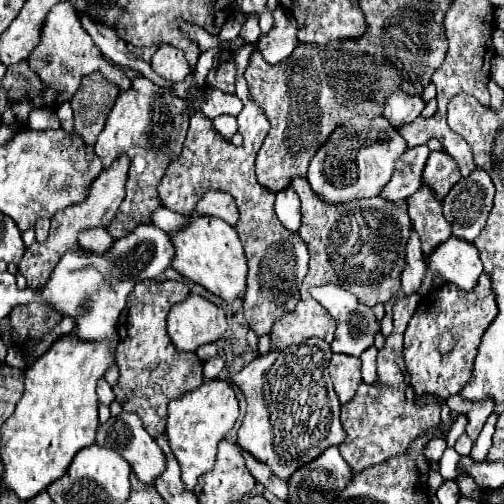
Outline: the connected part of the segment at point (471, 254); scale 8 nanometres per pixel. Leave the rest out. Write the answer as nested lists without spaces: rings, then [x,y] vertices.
[[[450,238],[444,244],[434,248],[434,252],[426,258],[426,274],[422,278],[422,286],[418,294],[428,294],[432,288],[432,278],[440,276],[446,282],[460,286],[462,290],[472,290],[482,274],[482,262],[478,258],[478,250],[474,244]]]

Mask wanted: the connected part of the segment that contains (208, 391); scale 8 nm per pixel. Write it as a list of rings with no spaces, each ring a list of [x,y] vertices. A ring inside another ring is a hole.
[[[224,380],[204,382],[198,390],[176,398],[168,406],[168,422],[166,422],[166,438],[168,444],[180,464],[182,482],[186,490],[194,490],[198,476],[206,474],[214,466],[216,446],[226,436],[226,432],[234,426],[238,418],[238,400],[234,388]]]

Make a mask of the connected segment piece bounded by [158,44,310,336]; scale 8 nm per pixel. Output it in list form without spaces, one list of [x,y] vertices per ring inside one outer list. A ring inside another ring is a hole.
[[[242,44],[236,54],[236,88],[242,88],[242,112],[238,114],[238,128],[244,128],[244,144],[232,146],[228,140],[224,140],[214,128],[208,118],[202,118],[202,114],[194,114],[190,118],[190,128],[184,140],[184,148],[178,156],[178,160],[172,160],[166,168],[166,174],[162,182],[158,184],[158,200],[164,208],[192,216],[194,206],[198,198],[208,190],[222,190],[234,196],[240,218],[236,224],[236,232],[240,236],[240,242],[244,246],[246,262],[248,262],[248,284],[244,294],[244,318],[248,326],[258,334],[264,336],[270,332],[274,320],[278,320],[282,314],[290,312],[298,302],[298,290],[300,284],[308,272],[308,260],[310,254],[306,250],[306,244],[298,234],[288,232],[276,212],[274,212],[274,192],[266,190],[258,184],[254,178],[254,158],[260,150],[266,134],[268,134],[268,118],[258,108],[254,98],[250,96],[250,88],[244,78],[244,70],[248,68],[250,54],[254,52],[254,44]]]

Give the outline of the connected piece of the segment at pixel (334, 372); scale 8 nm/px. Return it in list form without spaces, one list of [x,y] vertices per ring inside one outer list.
[[[334,354],[334,358],[330,360],[330,376],[340,402],[346,404],[356,394],[356,388],[362,382],[358,358],[346,354]]]

